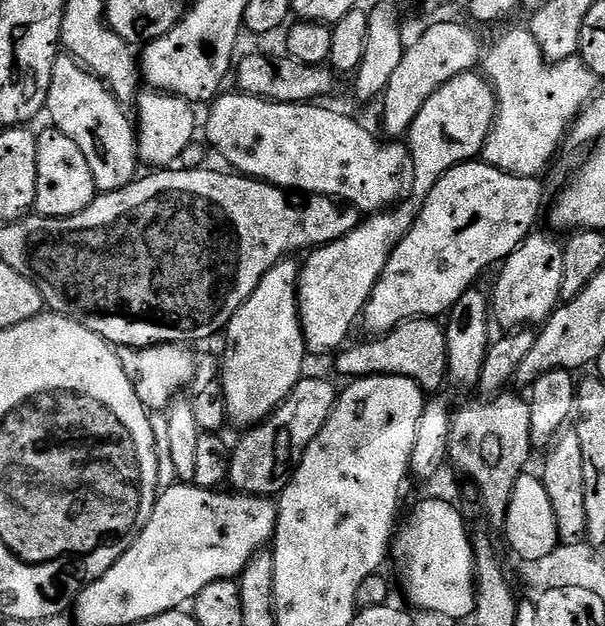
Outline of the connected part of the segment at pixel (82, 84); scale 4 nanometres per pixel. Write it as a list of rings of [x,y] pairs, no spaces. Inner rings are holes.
[[[65,53],[55,54],[50,67],[50,82],[44,88],[44,111],[50,114],[54,122],[51,124],[62,131],[64,137],[72,137],[72,141],[76,141],[76,149],[84,153],[84,161],[99,192],[120,189],[133,183],[139,174],[136,131],[131,120],[130,123],[126,120],[122,107],[109,87],[90,74],[77,59]]]

